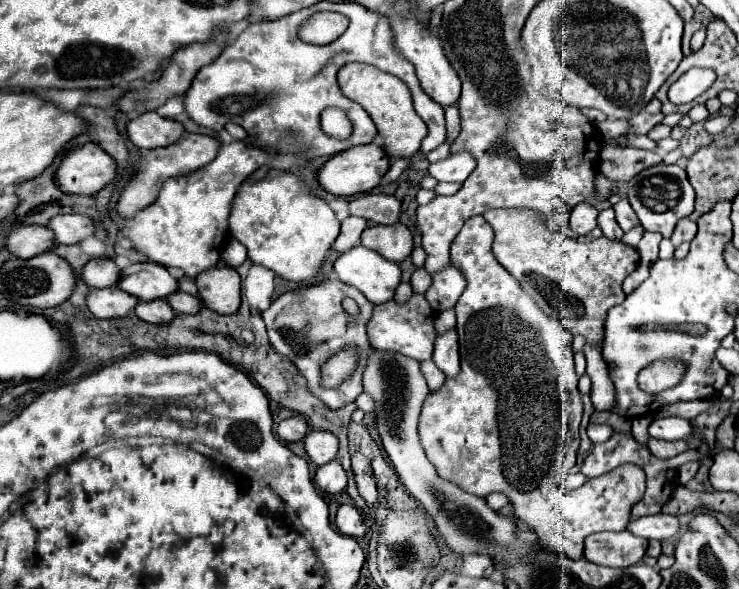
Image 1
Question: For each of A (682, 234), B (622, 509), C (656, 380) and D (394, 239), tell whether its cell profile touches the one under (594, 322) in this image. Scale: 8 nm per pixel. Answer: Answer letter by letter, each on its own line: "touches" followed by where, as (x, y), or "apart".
A: apart
B: touches (494, 254)
C: apart
D: apart

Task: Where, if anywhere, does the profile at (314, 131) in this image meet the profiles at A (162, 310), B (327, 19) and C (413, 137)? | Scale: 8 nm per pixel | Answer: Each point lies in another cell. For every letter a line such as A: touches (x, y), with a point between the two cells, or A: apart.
A: apart
B: touches (328, 42)
C: touches (407, 86)

